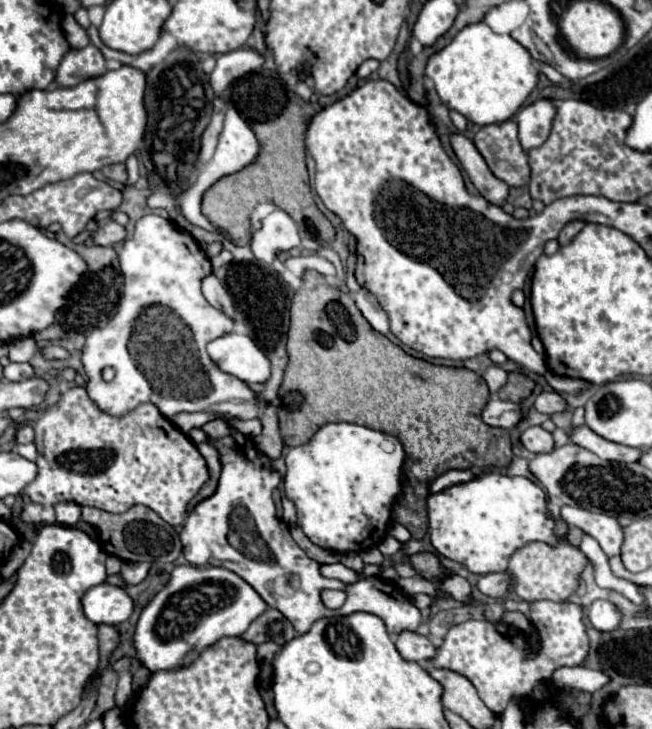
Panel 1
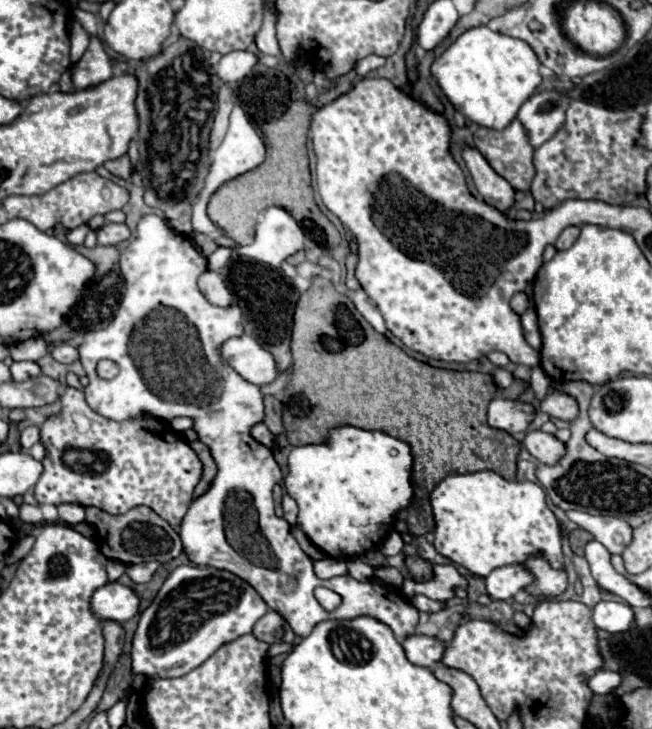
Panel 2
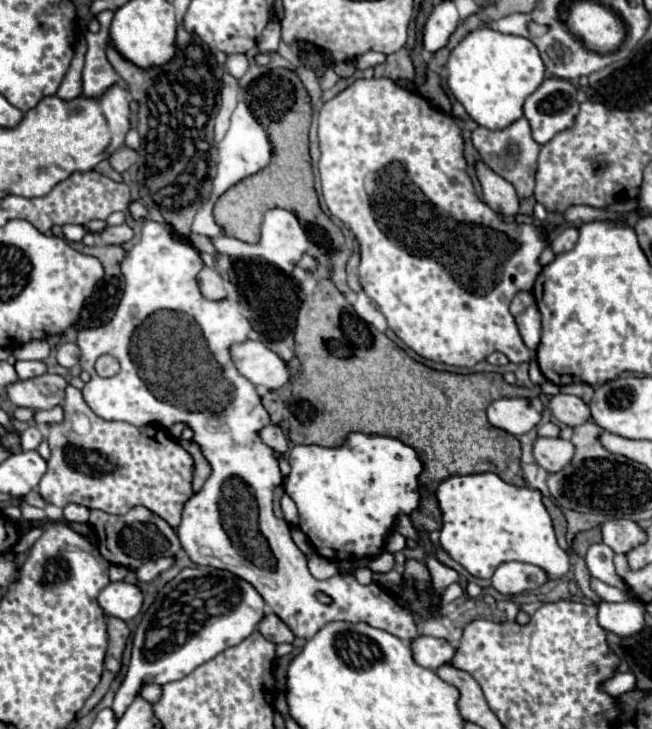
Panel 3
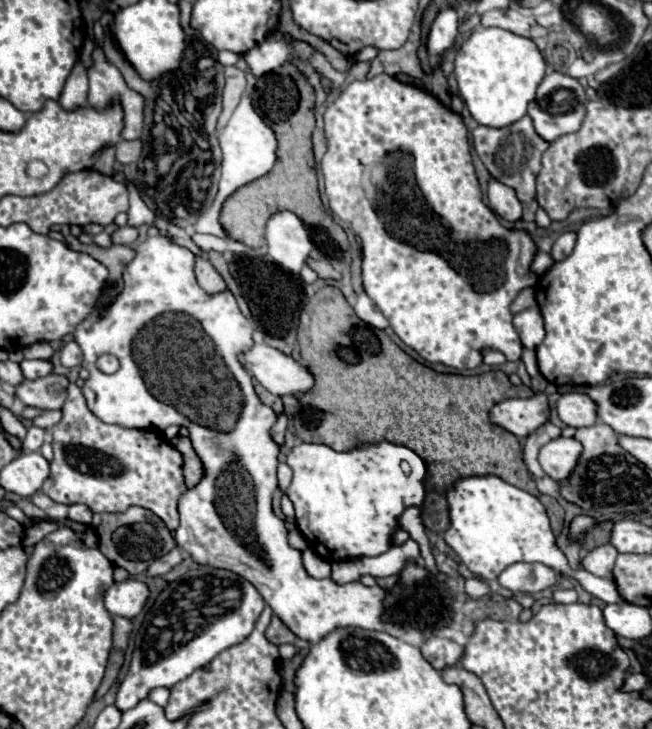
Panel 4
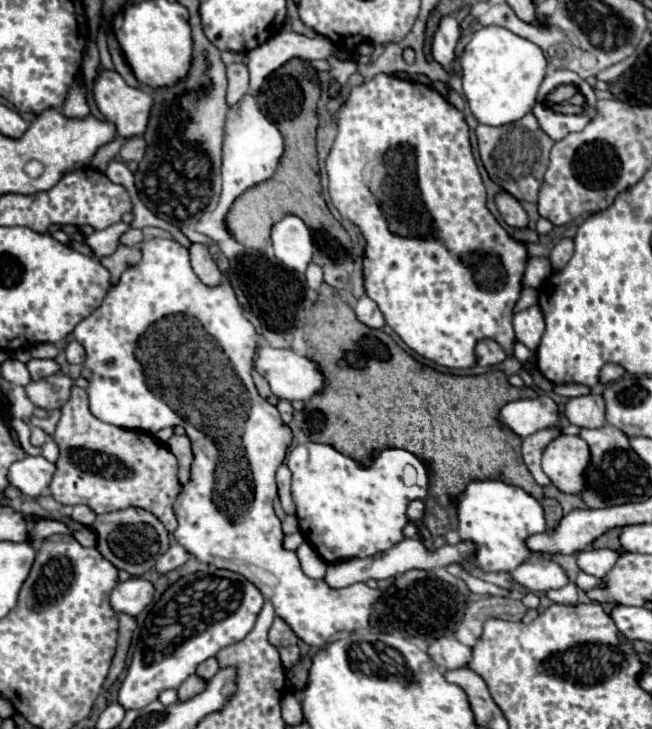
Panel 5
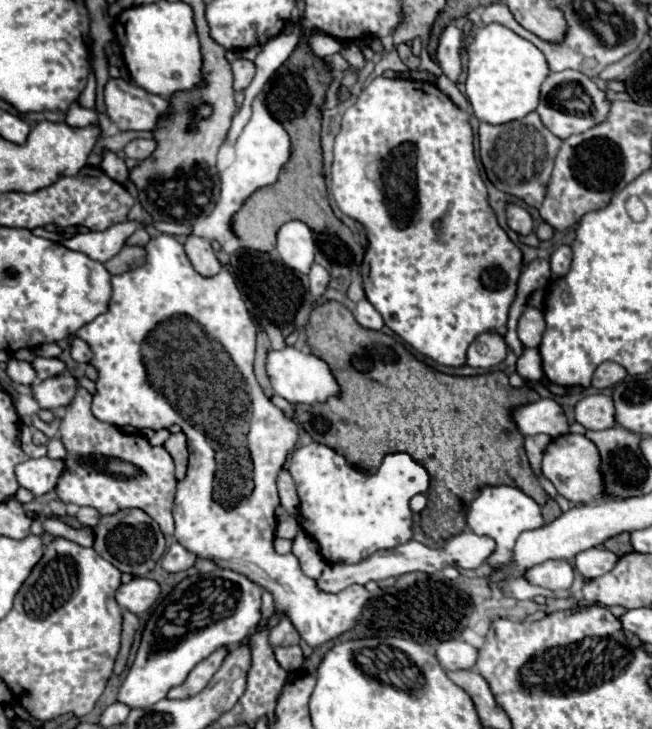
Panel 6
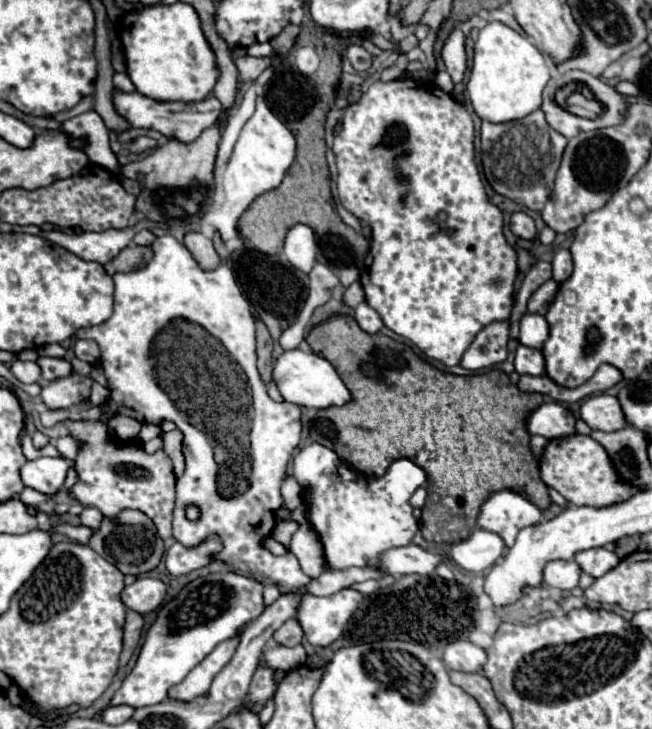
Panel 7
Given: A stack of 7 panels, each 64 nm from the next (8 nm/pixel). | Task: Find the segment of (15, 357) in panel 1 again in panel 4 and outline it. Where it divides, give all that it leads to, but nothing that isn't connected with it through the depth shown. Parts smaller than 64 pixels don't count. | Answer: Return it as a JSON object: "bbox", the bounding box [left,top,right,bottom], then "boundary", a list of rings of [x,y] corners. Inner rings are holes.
{"bbox":[22,342,54,360],"boundary":[[[34,342],[30,346],[26,346],[22,350],[24,358],[40,358],[40,360],[50,360],[50,356],[54,354],[52,346],[48,342]]]}

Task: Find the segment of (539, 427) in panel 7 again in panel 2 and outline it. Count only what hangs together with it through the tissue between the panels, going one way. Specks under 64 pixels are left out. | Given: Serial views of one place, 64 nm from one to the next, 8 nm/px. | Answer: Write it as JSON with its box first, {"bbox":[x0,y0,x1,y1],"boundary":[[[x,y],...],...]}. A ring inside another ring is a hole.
{"bbox":[488,398,534,434],"boundary":[[[494,398],[488,406],[488,424],[492,428],[506,430],[508,434],[524,432],[532,418],[534,418],[532,404],[524,404],[520,400]]]}

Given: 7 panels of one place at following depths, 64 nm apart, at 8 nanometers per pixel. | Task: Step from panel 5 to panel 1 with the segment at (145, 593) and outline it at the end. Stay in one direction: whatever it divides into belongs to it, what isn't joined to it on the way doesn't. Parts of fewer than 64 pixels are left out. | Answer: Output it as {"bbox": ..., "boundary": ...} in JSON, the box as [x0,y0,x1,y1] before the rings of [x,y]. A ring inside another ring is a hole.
{"bbox":[82,584,134,626],"boundary":[[[98,584],[90,588],[82,598],[84,616],[94,624],[110,624],[116,626],[130,618],[134,604],[132,598],[120,586]]]}

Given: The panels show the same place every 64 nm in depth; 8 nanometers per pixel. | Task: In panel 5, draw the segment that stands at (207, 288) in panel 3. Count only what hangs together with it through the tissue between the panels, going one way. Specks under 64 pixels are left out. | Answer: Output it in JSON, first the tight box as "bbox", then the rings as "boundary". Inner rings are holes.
{"bbox":[190,244,224,286],"boundary":[[[192,244],[190,248],[190,260],[192,260],[192,268],[196,272],[196,276],[206,284],[206,286],[218,286],[220,282],[224,282],[224,274],[218,270],[216,262],[210,258],[208,248],[202,244]]]}

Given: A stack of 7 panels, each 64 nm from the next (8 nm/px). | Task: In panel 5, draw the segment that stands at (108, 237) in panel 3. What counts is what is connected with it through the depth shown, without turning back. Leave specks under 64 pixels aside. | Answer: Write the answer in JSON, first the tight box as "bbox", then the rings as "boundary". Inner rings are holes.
{"bbox":[120,228,142,246],"boundary":[[[130,228],[128,232],[124,232],[124,234],[120,236],[120,242],[126,244],[126,246],[138,246],[138,244],[142,242],[142,230]]]}

